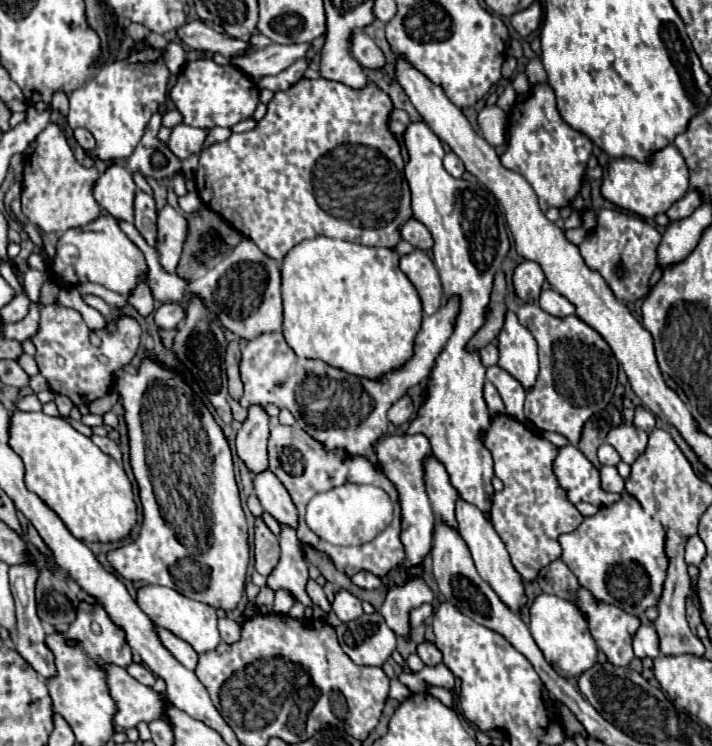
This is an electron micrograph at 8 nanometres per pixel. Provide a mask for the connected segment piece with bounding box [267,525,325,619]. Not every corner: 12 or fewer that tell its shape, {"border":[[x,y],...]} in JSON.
{"border":[[281,525],[281,561],[267,577],[273,591],[289,591],[313,617],[325,613],[305,591],[307,561],[295,527]]}

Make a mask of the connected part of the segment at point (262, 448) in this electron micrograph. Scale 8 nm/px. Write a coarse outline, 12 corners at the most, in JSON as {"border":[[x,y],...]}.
{"border":[[247,409],[237,455],[251,473],[267,469],[269,415]]}

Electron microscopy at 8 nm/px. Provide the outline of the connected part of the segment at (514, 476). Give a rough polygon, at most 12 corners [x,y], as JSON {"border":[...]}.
{"border":[[513,417],[485,433],[493,527],[523,581],[561,557],[583,517],[553,443]]}

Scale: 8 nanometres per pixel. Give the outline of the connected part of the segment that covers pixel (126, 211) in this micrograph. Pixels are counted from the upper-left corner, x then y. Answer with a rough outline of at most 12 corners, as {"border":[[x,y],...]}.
{"border":[[113,163],[93,197],[115,219],[133,223],[139,189],[125,165]]}

